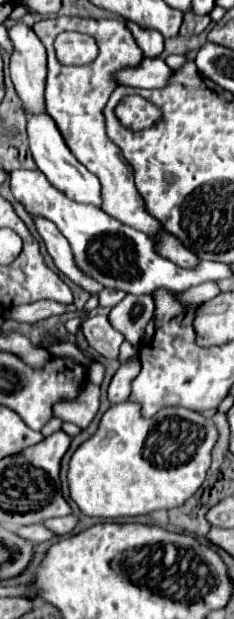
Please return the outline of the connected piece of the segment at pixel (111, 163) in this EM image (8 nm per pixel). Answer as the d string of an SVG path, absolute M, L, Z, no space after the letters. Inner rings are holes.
M47 17L33 25L35 33L39 35L41 43L47 49L47 85L45 85L45 105L47 113L55 119L59 131L71 153L83 163L91 173L97 175L101 183L101 209L111 217L119 219L123 225L131 225L151 239L161 231L159 221L155 221L145 209L143 199L139 197L135 183L133 183L133 169L123 159L121 151L113 145L113 141L105 133L103 125L103 105L107 103L109 95L117 89L115 75L127 67L139 67L143 61L143 51L137 47L131 31L125 27L123 21L117 19L85 19L85 17ZM63 31L77 31L87 33L95 39L99 47L99 55L95 61L83 67L67 67L61 65L55 57L53 41Z

